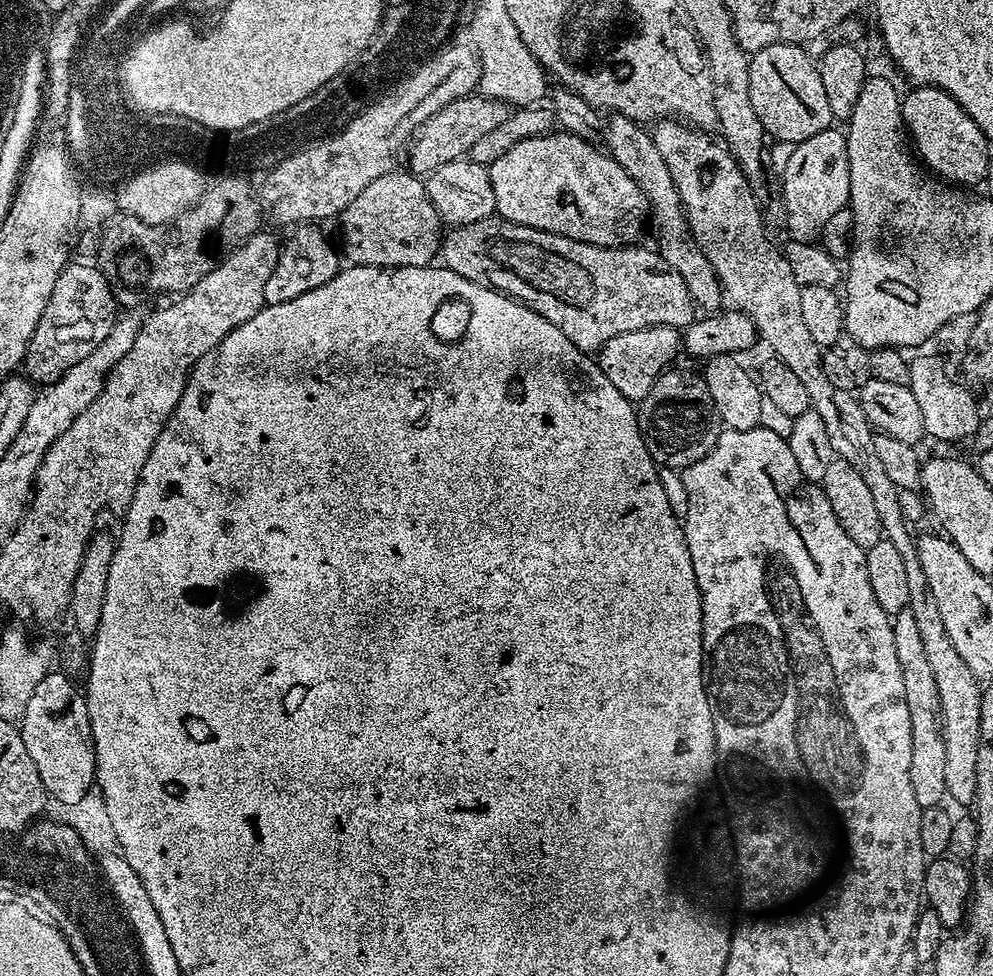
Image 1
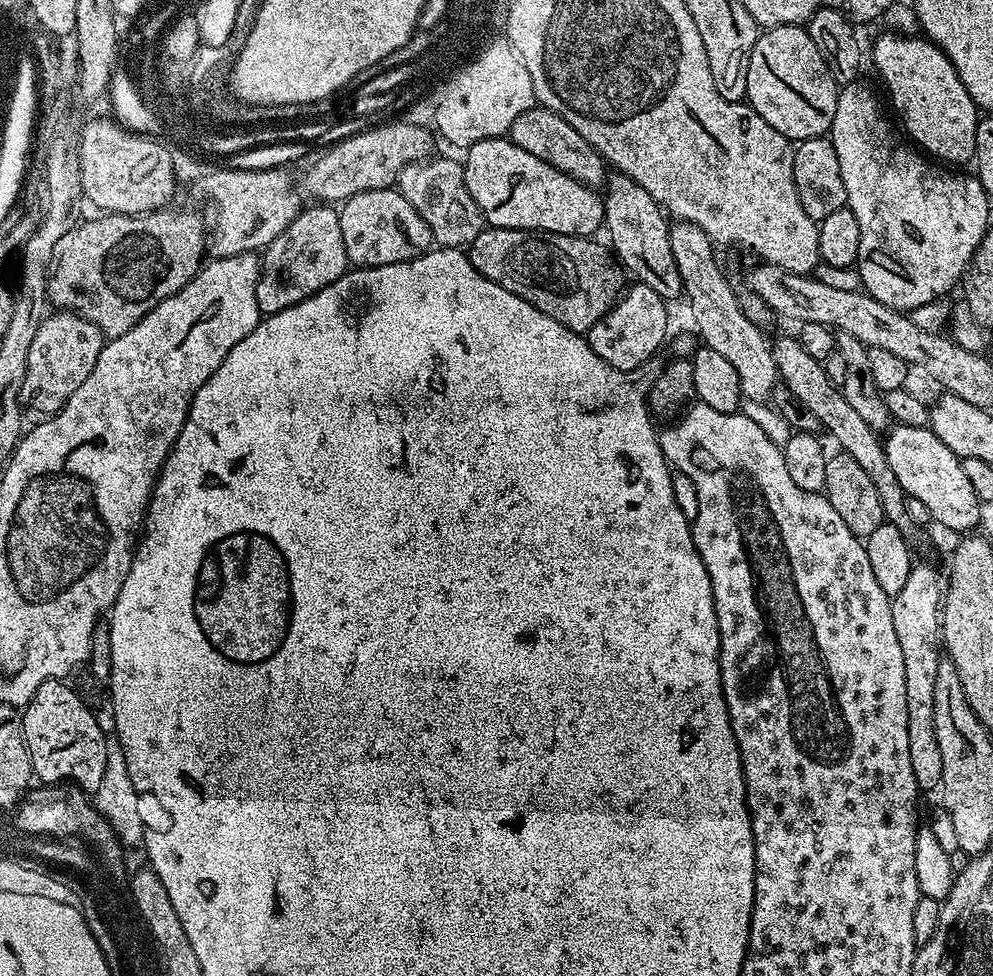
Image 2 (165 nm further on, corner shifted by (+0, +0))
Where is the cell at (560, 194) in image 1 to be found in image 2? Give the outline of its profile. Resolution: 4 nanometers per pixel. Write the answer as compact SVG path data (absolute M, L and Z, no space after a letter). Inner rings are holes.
M508 138L480 140L466 150L463 157L466 190L480 207L480 215L494 228L527 228L537 232L553 232L555 236L591 237L592 232L600 232L604 222L604 201L593 189L579 184L574 178L554 170L542 158L528 154L512 144Z

